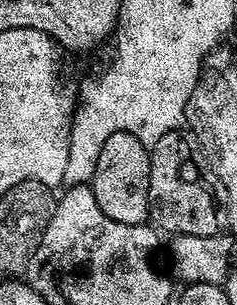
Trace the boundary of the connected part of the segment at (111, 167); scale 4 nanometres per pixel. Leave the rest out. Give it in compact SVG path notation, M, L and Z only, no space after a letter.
M113 132L109 140L101 148L101 156L97 156L97 168L90 180L90 188L97 200L97 208L109 216L109 220L117 220L117 224L144 225L149 215L149 164L151 152L148 147L137 140L129 132Z

